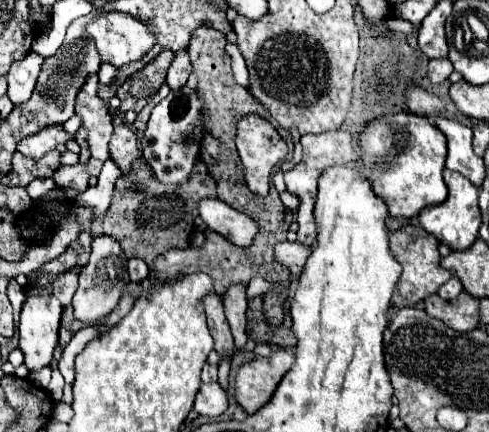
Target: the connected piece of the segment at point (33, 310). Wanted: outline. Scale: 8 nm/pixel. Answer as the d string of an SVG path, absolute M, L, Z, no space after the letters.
M33 295L23 303L19 321L19 349L29 373L47 367L57 347L61 303L53 295Z

